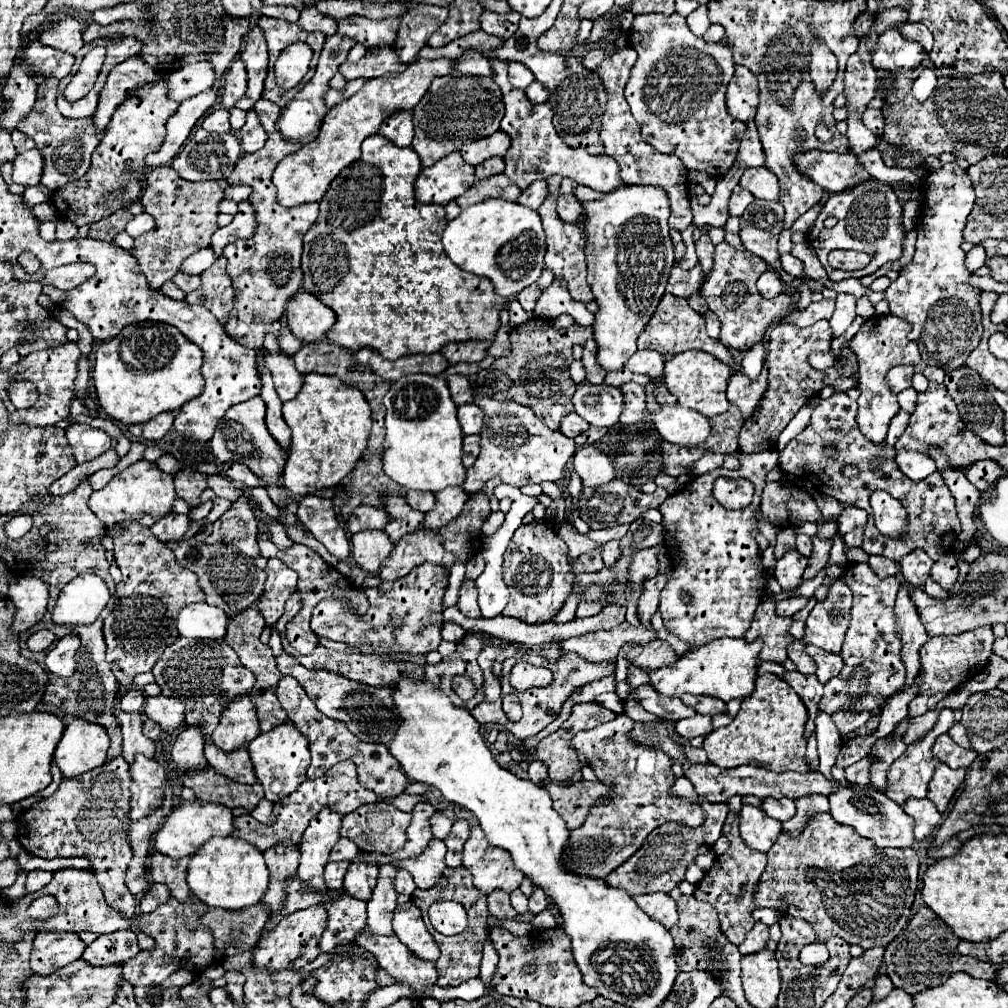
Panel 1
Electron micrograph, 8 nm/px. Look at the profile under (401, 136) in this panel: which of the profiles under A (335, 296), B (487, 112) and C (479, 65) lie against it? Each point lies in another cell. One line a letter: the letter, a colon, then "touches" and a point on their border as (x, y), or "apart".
A: touches (393, 142)
B: touches (413, 129)
C: apart

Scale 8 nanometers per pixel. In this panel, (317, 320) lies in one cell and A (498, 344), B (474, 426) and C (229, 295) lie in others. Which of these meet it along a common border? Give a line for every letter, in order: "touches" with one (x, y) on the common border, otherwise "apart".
A: apart
B: apart
C: apart

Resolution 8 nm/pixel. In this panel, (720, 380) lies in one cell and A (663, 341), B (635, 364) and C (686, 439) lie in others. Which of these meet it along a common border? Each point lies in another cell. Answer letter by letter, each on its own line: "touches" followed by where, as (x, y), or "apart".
A: touches (705, 352)
B: touches (663, 372)
C: touches (693, 410)

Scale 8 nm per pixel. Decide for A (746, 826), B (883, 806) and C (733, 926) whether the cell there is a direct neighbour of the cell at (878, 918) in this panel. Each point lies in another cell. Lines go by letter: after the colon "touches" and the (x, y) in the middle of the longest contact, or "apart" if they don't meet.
A: touches (774, 842)
B: touches (864, 836)
C: touches (758, 880)

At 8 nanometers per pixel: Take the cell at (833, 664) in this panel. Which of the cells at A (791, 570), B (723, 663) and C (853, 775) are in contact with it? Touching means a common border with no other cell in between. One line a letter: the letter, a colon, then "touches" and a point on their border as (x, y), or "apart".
A: apart
B: apart
C: apart

